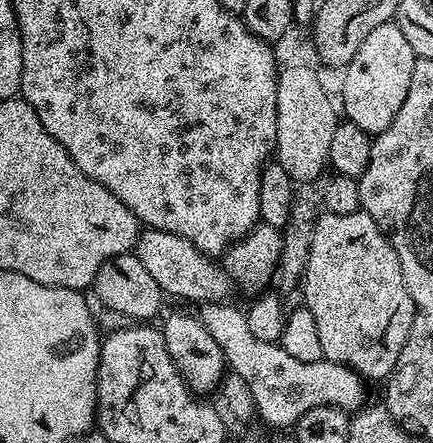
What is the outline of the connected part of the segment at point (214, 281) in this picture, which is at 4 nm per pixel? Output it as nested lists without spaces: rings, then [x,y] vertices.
[[[144,228],[135,241],[133,252],[137,259],[141,259],[141,267],[145,267],[145,271],[149,271],[153,279],[157,279],[168,298],[181,297],[195,301],[194,303],[227,301],[230,298],[233,282],[223,270],[222,264],[216,258],[202,253],[188,237],[160,229]]]

